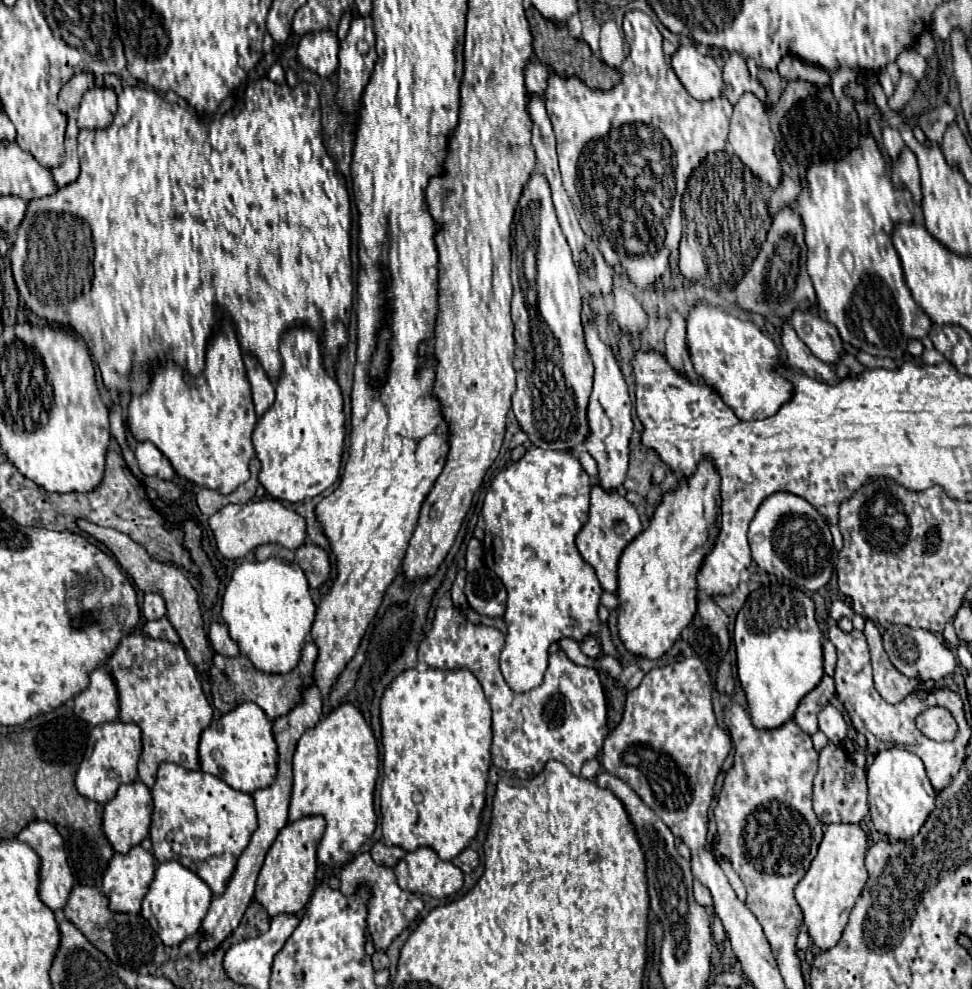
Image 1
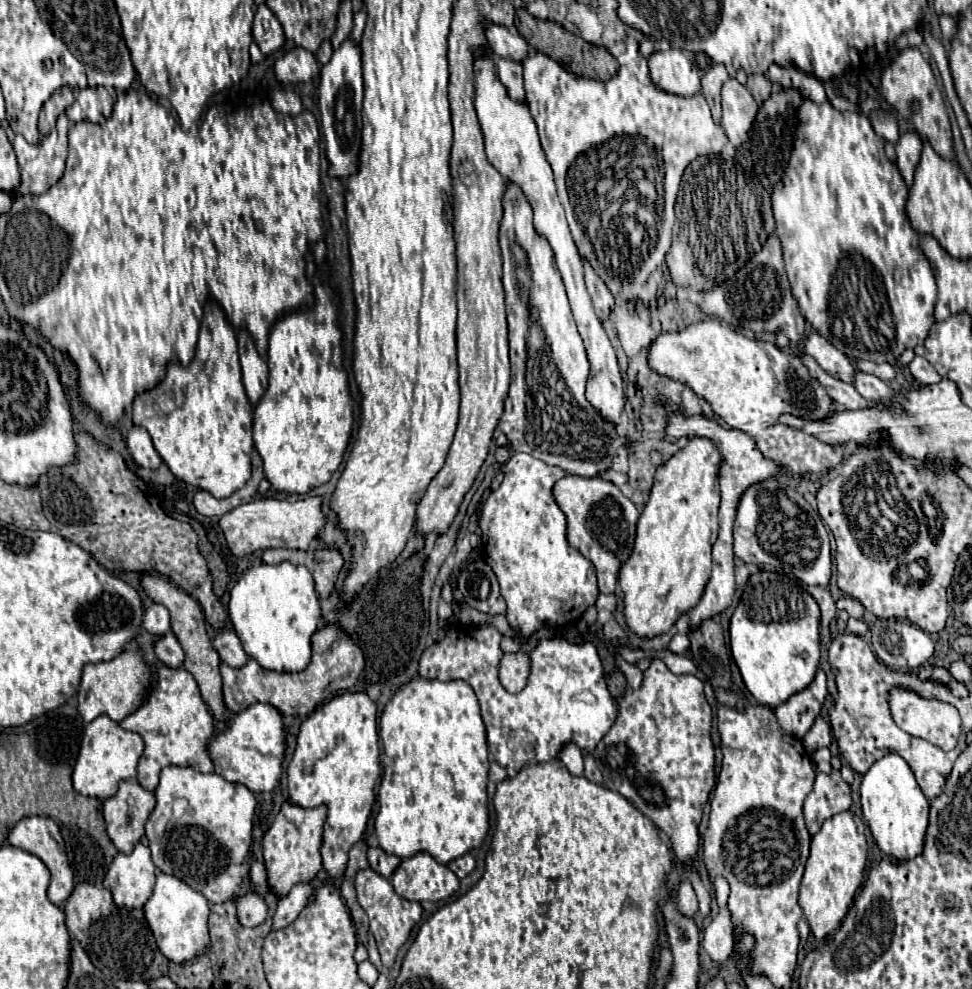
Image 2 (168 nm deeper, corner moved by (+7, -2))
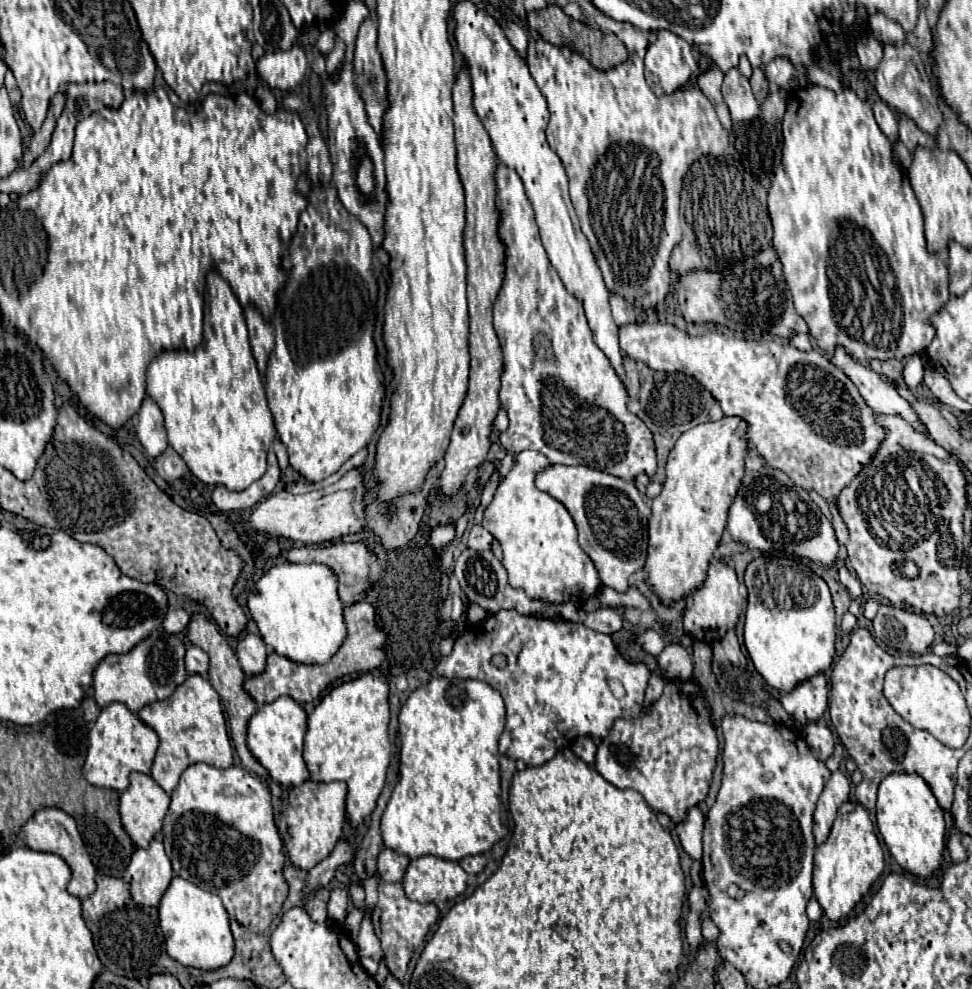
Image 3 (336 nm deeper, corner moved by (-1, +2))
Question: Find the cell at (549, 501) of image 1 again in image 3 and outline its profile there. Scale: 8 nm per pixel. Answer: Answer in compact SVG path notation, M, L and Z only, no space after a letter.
M525 450L517 454L515 466L501 480L491 504L485 508L483 528L499 540L503 566L513 588L523 588L529 598L583 606L599 590L601 580L591 558L577 542L577 528L567 508L533 484L535 474L547 464L549 460L541 452Z

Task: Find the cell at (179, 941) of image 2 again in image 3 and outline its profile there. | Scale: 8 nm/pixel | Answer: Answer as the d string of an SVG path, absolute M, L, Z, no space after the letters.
M175 876L159 904L159 920L165 936L167 954L189 968L219 970L227 966L235 954L235 942L229 930L229 916L217 894Z

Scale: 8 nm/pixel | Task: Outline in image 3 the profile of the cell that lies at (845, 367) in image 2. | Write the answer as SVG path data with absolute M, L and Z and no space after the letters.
M845 348L835 350L833 364L837 368L841 368L855 382L855 386L859 388L859 392L863 394L863 398L875 412L901 416L905 422L909 422L909 426L927 434L925 424L917 418L917 412L909 406L909 402L905 398L901 398L901 394L897 392L897 386L893 382L881 380L881 376L875 374L871 368L853 360Z

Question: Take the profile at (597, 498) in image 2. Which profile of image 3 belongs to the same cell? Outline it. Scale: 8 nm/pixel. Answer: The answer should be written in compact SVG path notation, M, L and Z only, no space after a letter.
M549 464L535 476L535 486L569 510L579 530L579 546L593 560L601 582L617 592L627 592L629 576L645 566L647 520L651 516L651 508L635 484L587 466Z

